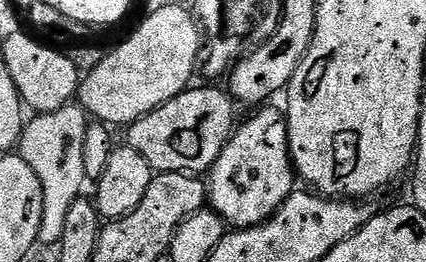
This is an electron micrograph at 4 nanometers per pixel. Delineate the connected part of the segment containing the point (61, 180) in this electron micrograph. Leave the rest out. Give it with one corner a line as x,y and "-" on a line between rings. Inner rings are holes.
79,103
63,105
56,113
36,113
25,124
24,133
20,136
18,156
38,175
42,183
42,227
41,238
59,239
66,227
66,215
70,207
81,200
80,193
86,186
86,135
90,124
89,114

